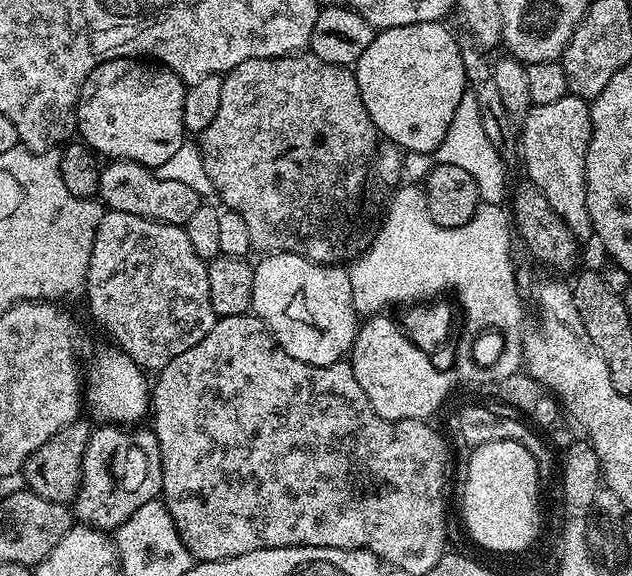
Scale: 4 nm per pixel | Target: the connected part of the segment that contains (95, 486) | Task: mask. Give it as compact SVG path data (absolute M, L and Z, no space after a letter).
M100 426L93 436L87 437L84 446L84 457L80 467L80 489L76 492L74 501L74 516L81 525L101 530L119 528L138 506L146 506L146 502L157 499L161 495L162 466L154 462L127 436L125 429L120 426Z

